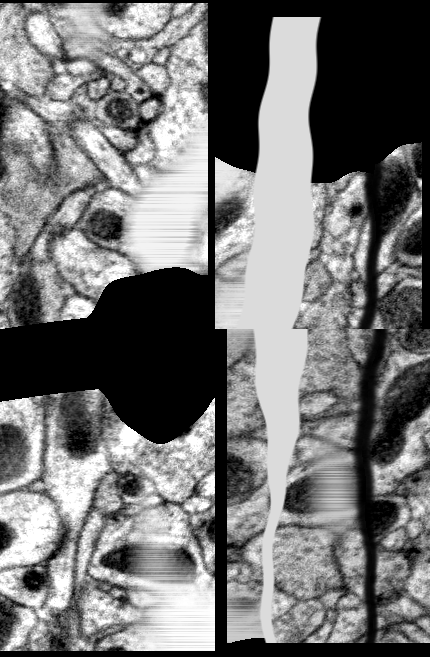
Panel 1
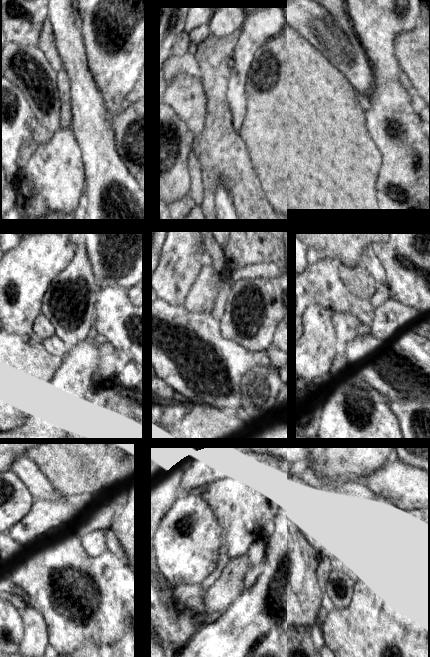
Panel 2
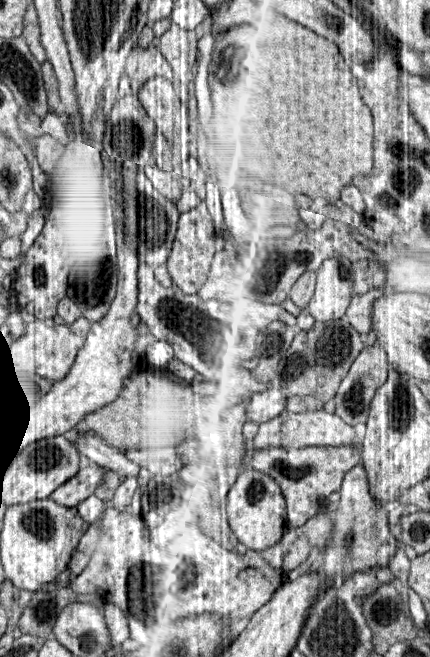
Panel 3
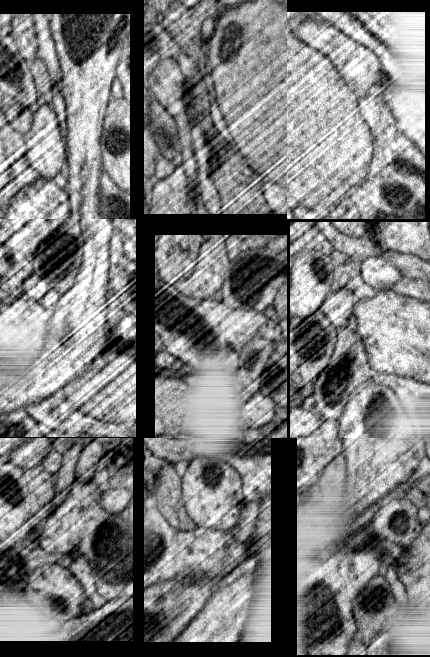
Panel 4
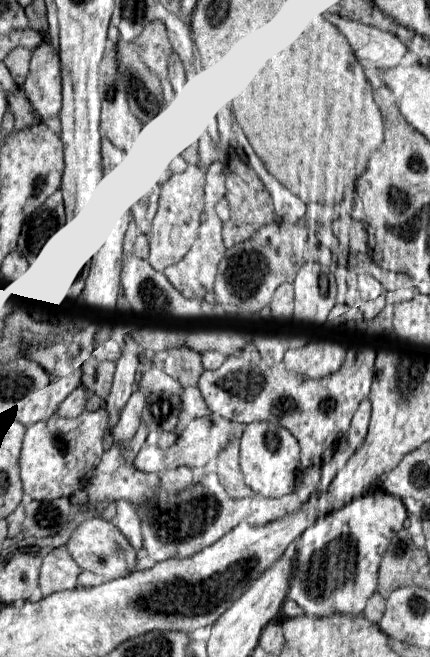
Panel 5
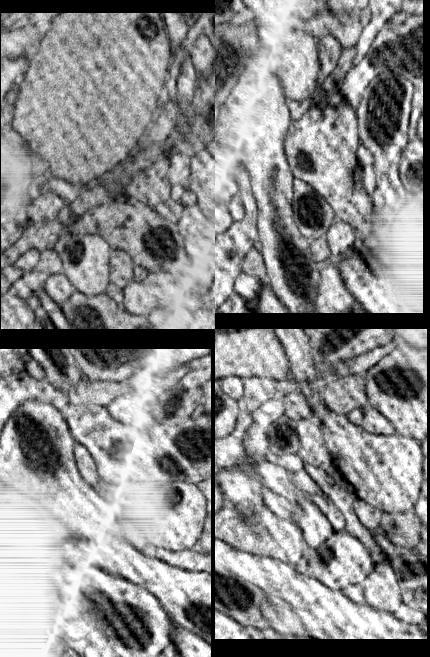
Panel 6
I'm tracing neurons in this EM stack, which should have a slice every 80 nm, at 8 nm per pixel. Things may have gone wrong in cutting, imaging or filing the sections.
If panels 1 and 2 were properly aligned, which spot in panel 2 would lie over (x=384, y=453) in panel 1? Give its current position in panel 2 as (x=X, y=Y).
(x=130, y=326)

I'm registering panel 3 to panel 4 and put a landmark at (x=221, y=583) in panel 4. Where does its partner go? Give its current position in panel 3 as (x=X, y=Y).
(x=265, y=604)

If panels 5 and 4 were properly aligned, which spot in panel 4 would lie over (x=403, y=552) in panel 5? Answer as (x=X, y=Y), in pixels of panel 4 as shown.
(x=384, y=597)

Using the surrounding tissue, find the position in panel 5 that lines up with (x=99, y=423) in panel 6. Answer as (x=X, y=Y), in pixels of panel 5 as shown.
(x=349, y=368)

